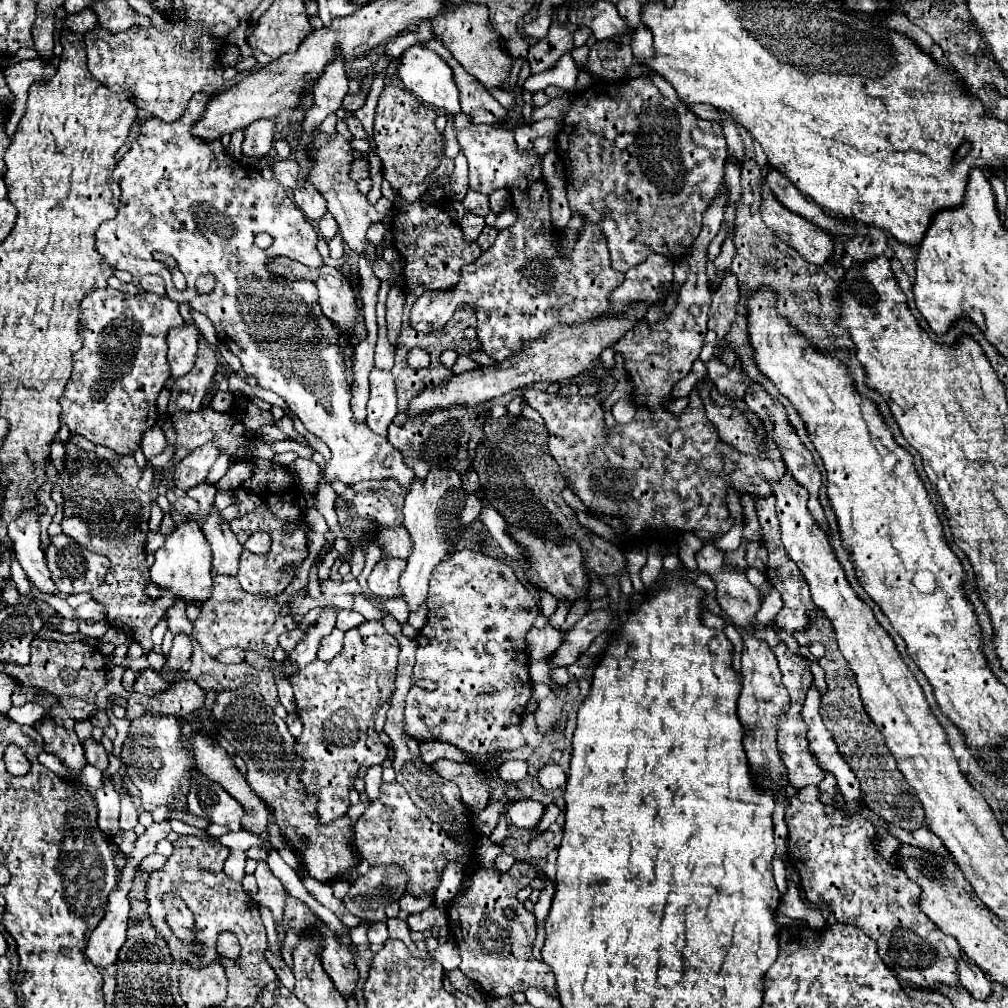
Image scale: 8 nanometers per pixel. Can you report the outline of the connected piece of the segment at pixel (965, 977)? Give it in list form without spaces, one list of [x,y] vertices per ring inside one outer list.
[[[964,956],[964,960],[960,962],[960,986],[964,986],[968,992],[972,992],[972,996],[976,1000],[986,1000],[992,996],[992,986],[990,980],[986,978],[986,974]]]

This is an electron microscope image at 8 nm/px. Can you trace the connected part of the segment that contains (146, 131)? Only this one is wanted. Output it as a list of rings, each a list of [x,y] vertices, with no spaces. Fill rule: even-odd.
[[[194,94],[182,118],[176,122],[168,124],[160,118],[148,118],[142,124],[140,136],[114,168],[114,182],[122,190],[120,206],[116,218],[104,222],[96,230],[96,250],[112,268],[130,272],[134,278],[142,278],[146,274],[162,276],[168,298],[176,302],[190,302],[192,310],[198,310],[210,318],[220,342],[224,342],[240,358],[244,372],[254,374],[262,388],[282,396],[290,410],[302,420],[306,430],[326,442],[326,446],[332,450],[332,458],[326,462],[318,484],[332,484],[338,480],[352,486],[360,480],[394,478],[400,482],[402,490],[408,492],[414,472],[404,462],[402,454],[388,442],[386,436],[372,434],[366,422],[354,420],[350,408],[350,382],[340,350],[340,334],[318,306],[316,284],[308,280],[294,280],[286,286],[270,270],[270,262],[276,256],[296,260],[308,268],[324,266],[324,260],[316,250],[318,234],[312,222],[306,220],[302,210],[292,202],[290,192],[286,192],[276,180],[264,180],[256,168],[242,170],[224,150],[220,140],[206,144],[190,134],[192,122],[196,122],[196,118],[200,118],[204,112],[208,98],[208,94]],[[260,232],[268,232],[274,240],[268,250],[254,246],[254,236]],[[154,250],[176,258],[188,282],[184,292],[172,286],[170,270],[152,258]],[[206,274],[216,278],[216,288],[210,294],[198,294],[196,280]]]

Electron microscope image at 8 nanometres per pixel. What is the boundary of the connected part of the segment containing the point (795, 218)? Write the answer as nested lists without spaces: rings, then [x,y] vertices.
[[[768,184],[764,188],[762,220],[766,226],[782,238],[790,248],[794,248],[806,262],[824,266],[834,256],[834,240],[830,234],[820,230],[816,224],[804,220],[802,216],[786,210],[772,194]]]

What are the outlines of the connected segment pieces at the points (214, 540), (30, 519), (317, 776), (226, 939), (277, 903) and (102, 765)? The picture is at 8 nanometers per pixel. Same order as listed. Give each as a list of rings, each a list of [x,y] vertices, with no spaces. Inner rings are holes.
[[[212,508],[210,516],[202,524],[202,532],[212,546],[212,566],[216,574],[238,574],[238,560],[242,554],[242,544],[236,540],[228,524],[220,522],[220,514]]]
[[[22,512],[10,526],[8,534],[14,542],[14,554],[24,568],[28,580],[44,594],[58,594],[52,574],[46,568],[44,552],[40,550],[40,514]]]
[[[364,622],[358,628],[346,632],[342,652],[332,662],[310,662],[304,670],[296,672],[290,682],[294,688],[294,700],[298,716],[304,724],[302,734],[296,738],[296,754],[304,760],[300,768],[300,782],[308,796],[316,796],[316,814],[322,824],[328,824],[346,814],[350,800],[348,792],[354,788],[358,768],[382,764],[386,760],[386,746],[380,738],[370,738],[368,728],[374,720],[376,710],[386,702],[384,690],[394,690],[396,666],[398,666],[398,640],[390,636],[380,622]]]
[[[222,932],[216,940],[216,952],[218,956],[226,956],[226,958],[236,958],[240,952],[238,940],[234,938],[232,932]]]
[[[259,861],[254,872],[254,876],[257,881],[258,891],[253,899],[260,904],[260,906],[266,906],[272,916],[274,916],[274,922],[276,922],[276,932],[278,932],[278,946],[282,948],[284,946],[284,936],[286,932],[280,930],[280,918],[282,918],[282,912],[284,912],[284,898],[286,898],[286,892],[280,884],[280,880],[270,872],[268,864],[264,861]]]
[[[86,740],[84,752],[86,752],[86,762],[88,762],[88,764],[96,766],[96,768],[102,770],[102,772],[108,768],[108,756],[106,756],[102,744],[94,744],[94,742]]]

